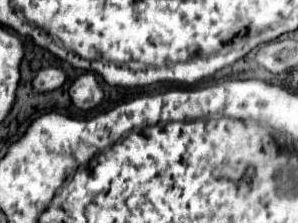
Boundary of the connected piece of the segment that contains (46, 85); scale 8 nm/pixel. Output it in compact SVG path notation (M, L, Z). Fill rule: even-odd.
M48 66L48 68L42 68L38 70L36 78L34 78L34 90L36 92L48 92L48 90L56 90L64 84L66 80L66 72L62 68L54 68L54 66Z

